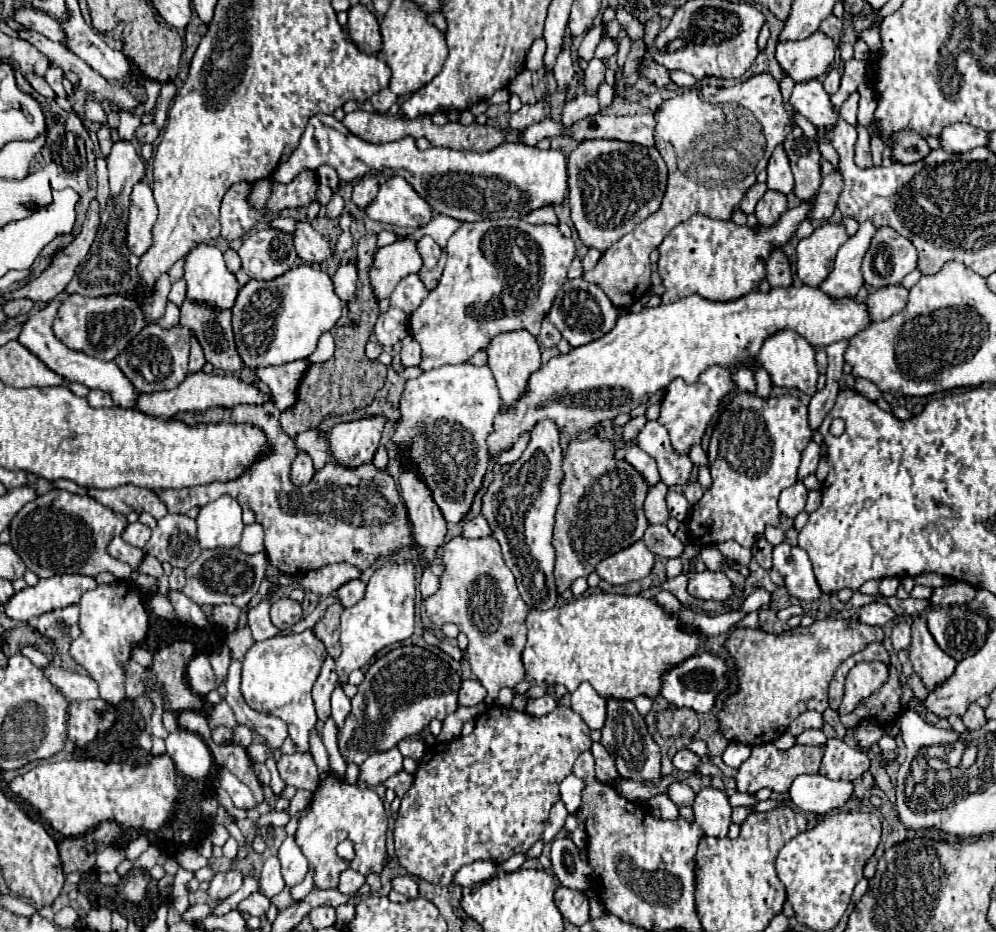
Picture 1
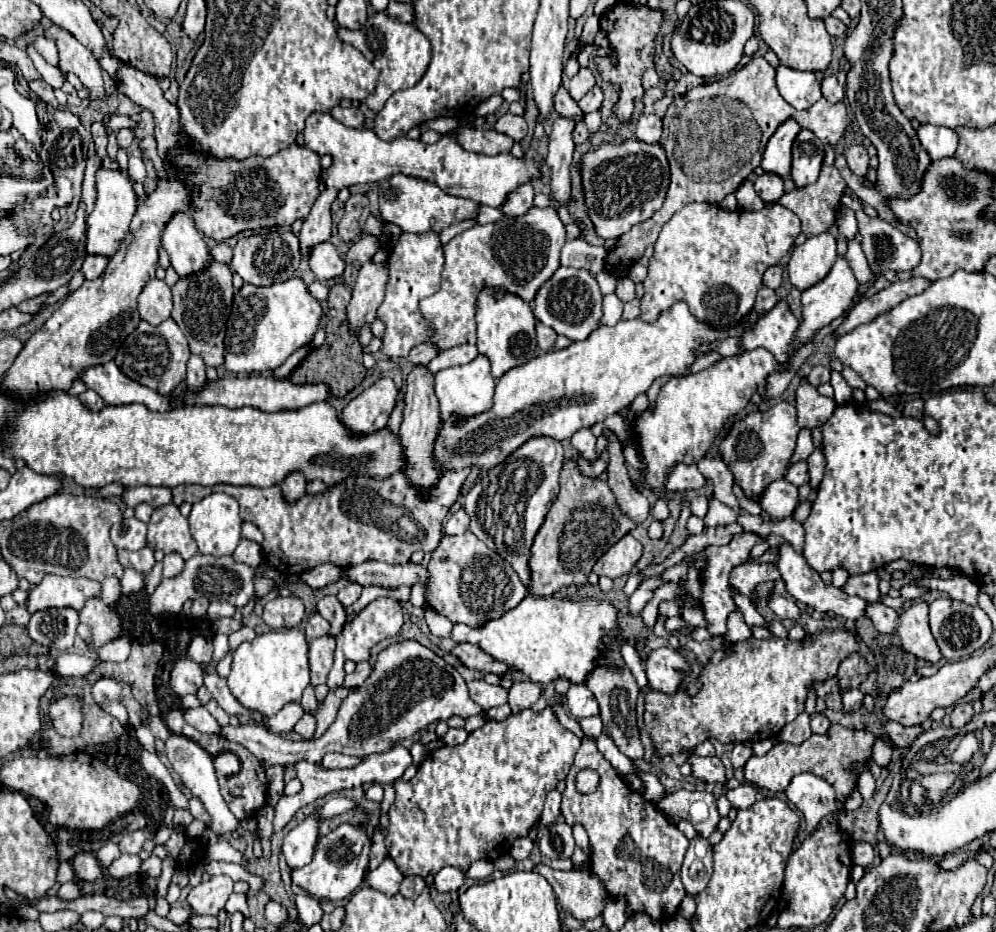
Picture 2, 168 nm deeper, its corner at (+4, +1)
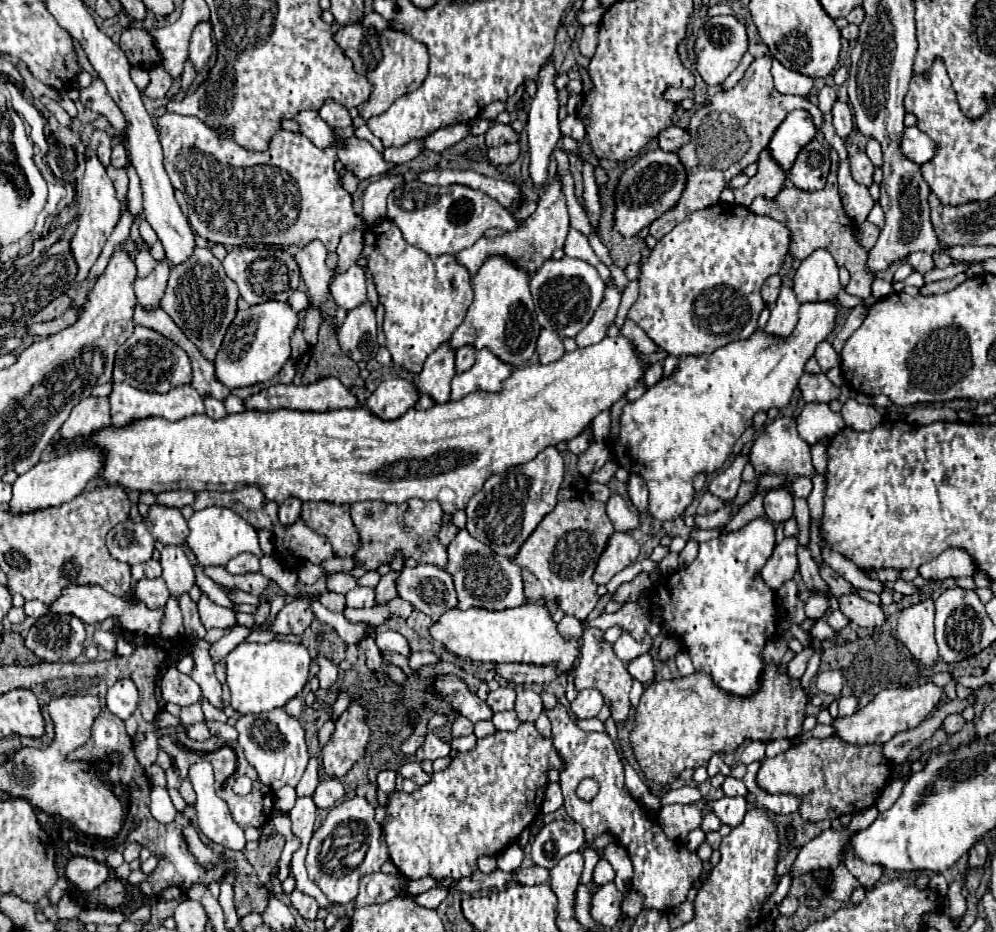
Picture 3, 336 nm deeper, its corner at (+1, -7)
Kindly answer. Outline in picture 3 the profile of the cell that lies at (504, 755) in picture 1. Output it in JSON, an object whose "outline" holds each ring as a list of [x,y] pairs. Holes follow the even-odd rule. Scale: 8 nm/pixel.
{"outline":[[[522,722],[514,732],[496,732],[476,742],[474,750],[458,752],[446,770],[434,772],[430,782],[416,792],[406,794],[402,790],[388,798],[384,840],[388,854],[398,872],[408,880],[424,876],[440,878],[468,878],[478,870],[476,860],[480,856],[500,856],[512,846],[520,832],[528,828],[540,814],[544,792],[548,786],[548,770],[562,772],[566,760],[558,754],[550,738],[544,738],[532,722]]]}

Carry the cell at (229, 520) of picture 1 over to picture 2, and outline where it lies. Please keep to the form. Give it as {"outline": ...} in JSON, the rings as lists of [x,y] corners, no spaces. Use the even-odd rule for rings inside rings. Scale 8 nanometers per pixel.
{"outline":[[[211,494],[203,500],[193,504],[193,510],[189,514],[189,528],[193,538],[199,544],[201,554],[211,556],[229,556],[235,552],[239,540],[241,540],[241,516],[239,516],[239,504],[227,494]]]}

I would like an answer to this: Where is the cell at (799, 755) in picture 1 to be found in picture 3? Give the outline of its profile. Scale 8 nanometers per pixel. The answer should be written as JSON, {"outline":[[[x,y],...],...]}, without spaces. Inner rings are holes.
{"outline":[[[830,736],[830,738],[808,738],[806,742],[780,752],[774,758],[766,758],[758,770],[756,782],[762,790],[770,792],[770,794],[798,794],[804,798],[804,804],[800,806],[800,814],[806,820],[836,820],[842,814],[856,814],[868,806],[872,806],[876,802],[876,798],[880,796],[880,792],[884,790],[886,782],[890,782],[890,770],[892,770],[892,762],[886,760],[882,756],[882,746],[878,752],[878,744],[864,744],[864,746],[856,746],[856,744],[848,744],[844,740],[840,740],[838,736]]]}

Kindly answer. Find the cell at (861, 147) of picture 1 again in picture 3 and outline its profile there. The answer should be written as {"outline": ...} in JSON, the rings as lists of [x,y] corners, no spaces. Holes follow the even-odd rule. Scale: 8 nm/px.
{"outline":[[[858,152],[858,154],[850,156],[850,170],[852,170],[852,176],[854,176],[854,180],[858,184],[862,184],[862,186],[870,186],[872,184],[874,166],[868,160],[866,152]]]}

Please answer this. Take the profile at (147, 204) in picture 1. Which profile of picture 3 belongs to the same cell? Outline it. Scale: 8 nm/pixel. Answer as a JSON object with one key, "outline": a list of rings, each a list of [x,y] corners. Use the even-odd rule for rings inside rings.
{"outline":[[[92,156],[86,162],[86,172],[84,172],[84,180],[82,180],[82,196],[78,200],[80,226],[78,226],[78,232],[72,236],[72,254],[76,256],[76,264],[78,264],[78,276],[76,276],[74,286],[78,286],[80,282],[86,280],[90,268],[98,260],[106,240],[110,238],[110,234],[114,232],[114,228],[120,220],[120,210],[122,210],[122,204],[116,198],[114,182],[108,178],[106,168],[100,164],[100,160],[96,156]]]}

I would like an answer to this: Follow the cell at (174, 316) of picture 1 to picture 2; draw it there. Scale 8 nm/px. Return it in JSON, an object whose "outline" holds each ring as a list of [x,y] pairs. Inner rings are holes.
{"outline":[[[149,280],[149,284],[145,284],[143,292],[139,294],[137,302],[141,318],[149,324],[159,324],[171,316],[171,288],[165,284],[165,280]]]}

